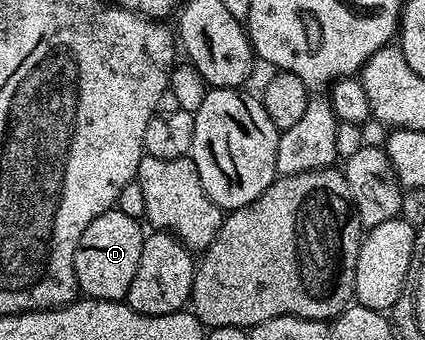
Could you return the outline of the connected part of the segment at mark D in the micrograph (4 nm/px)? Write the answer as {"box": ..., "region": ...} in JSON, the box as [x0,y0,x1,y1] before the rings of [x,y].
{"box":[75,209,145,301],"region":[[[114,209],[104,211],[91,221],[91,225],[87,225],[87,229],[83,229],[83,237],[79,237],[79,245],[75,249],[75,277],[82,296],[107,301],[124,300],[127,289],[131,289],[131,277],[135,277],[135,269],[139,269],[139,253],[145,240],[141,226],[138,220],[127,217],[127,213]]]}

